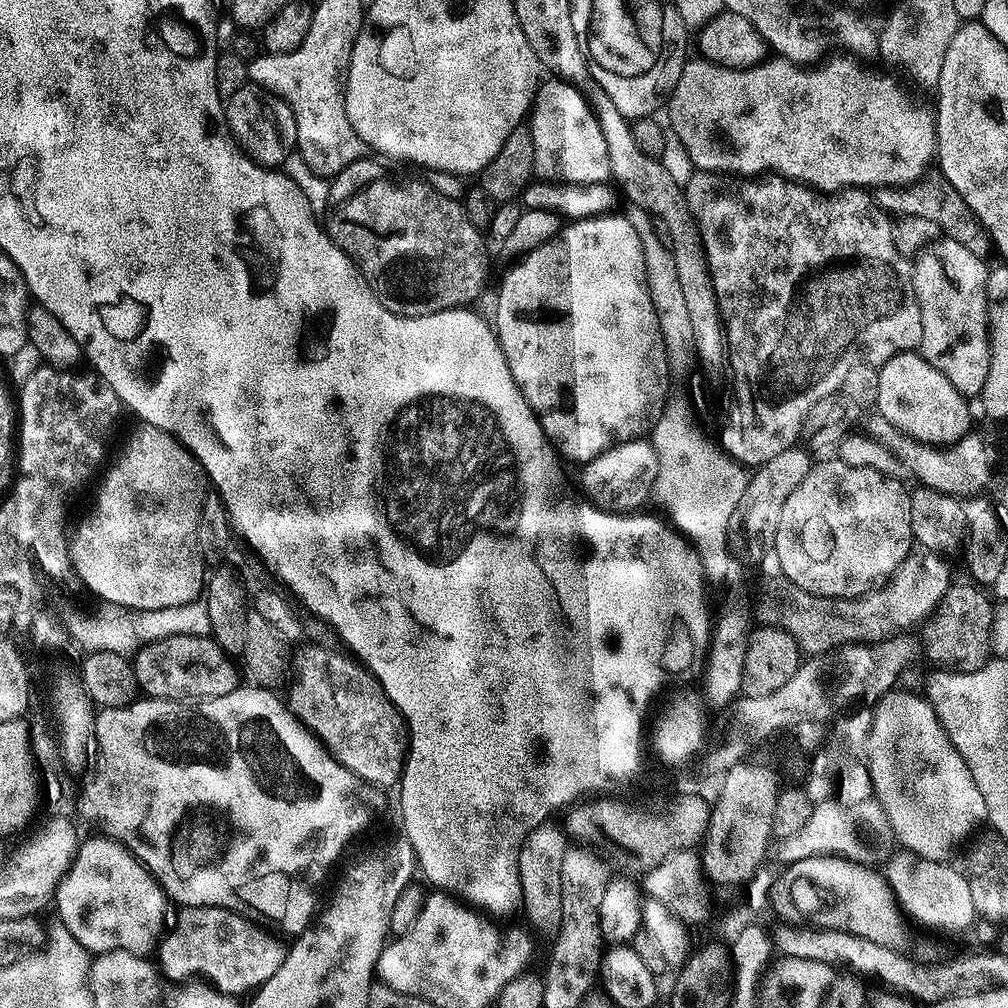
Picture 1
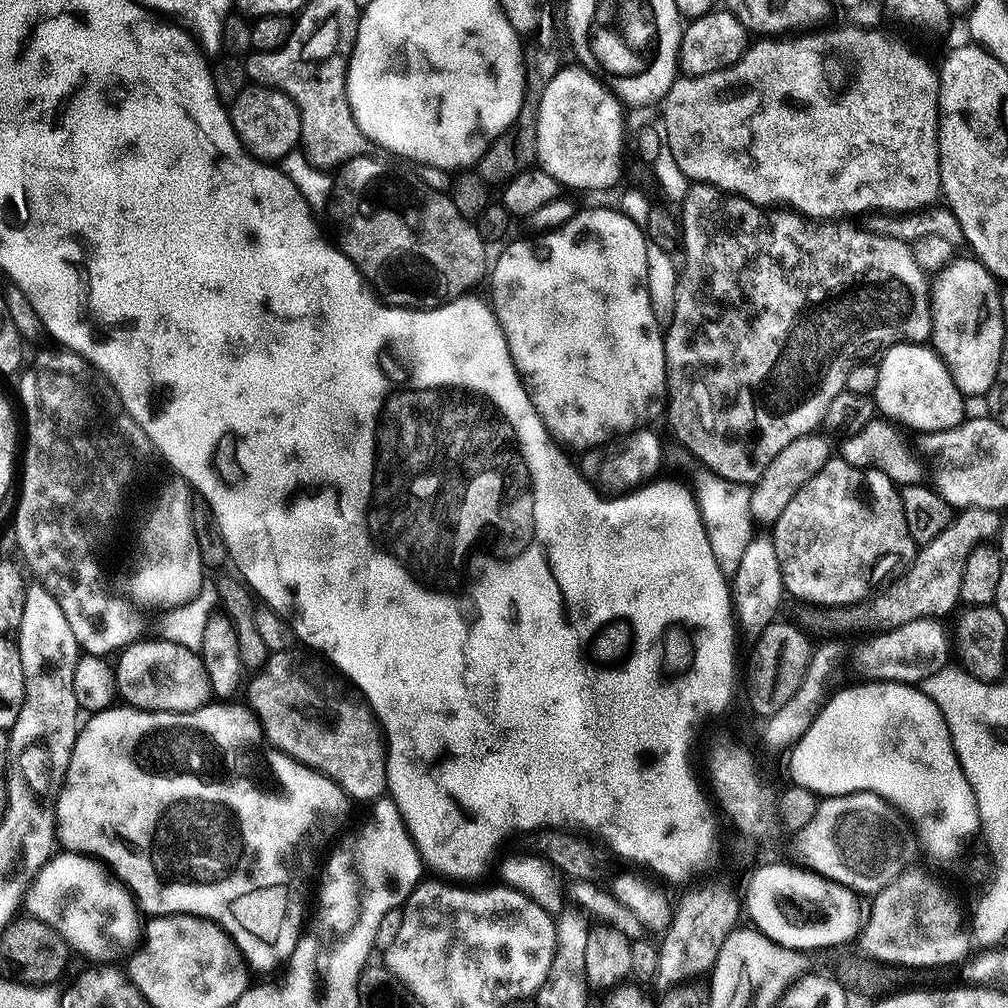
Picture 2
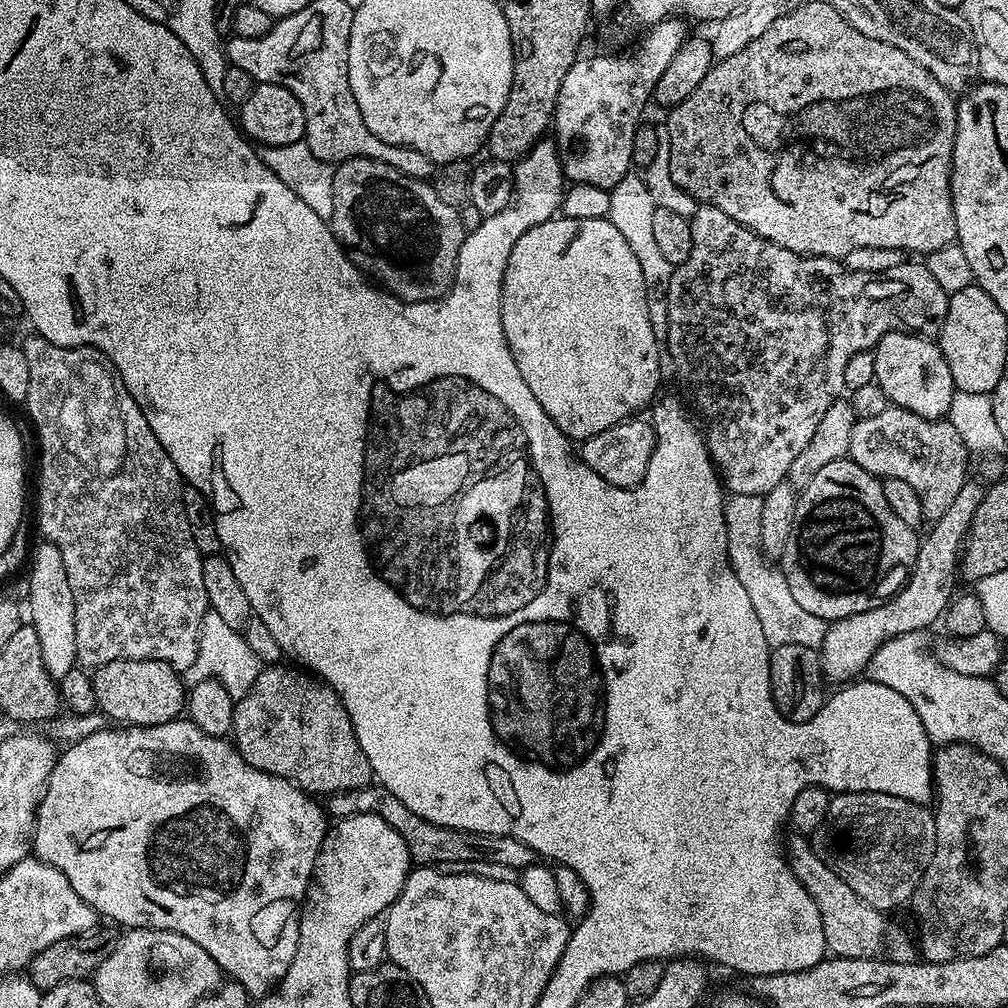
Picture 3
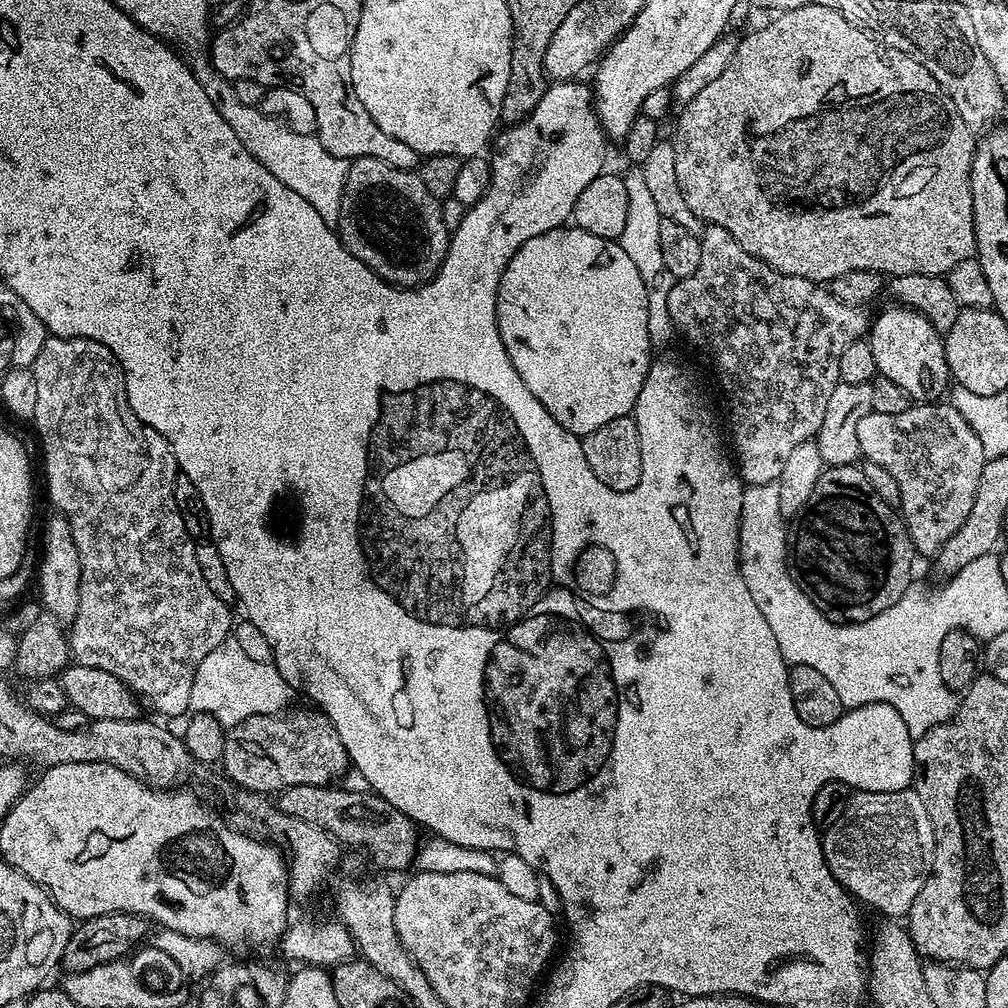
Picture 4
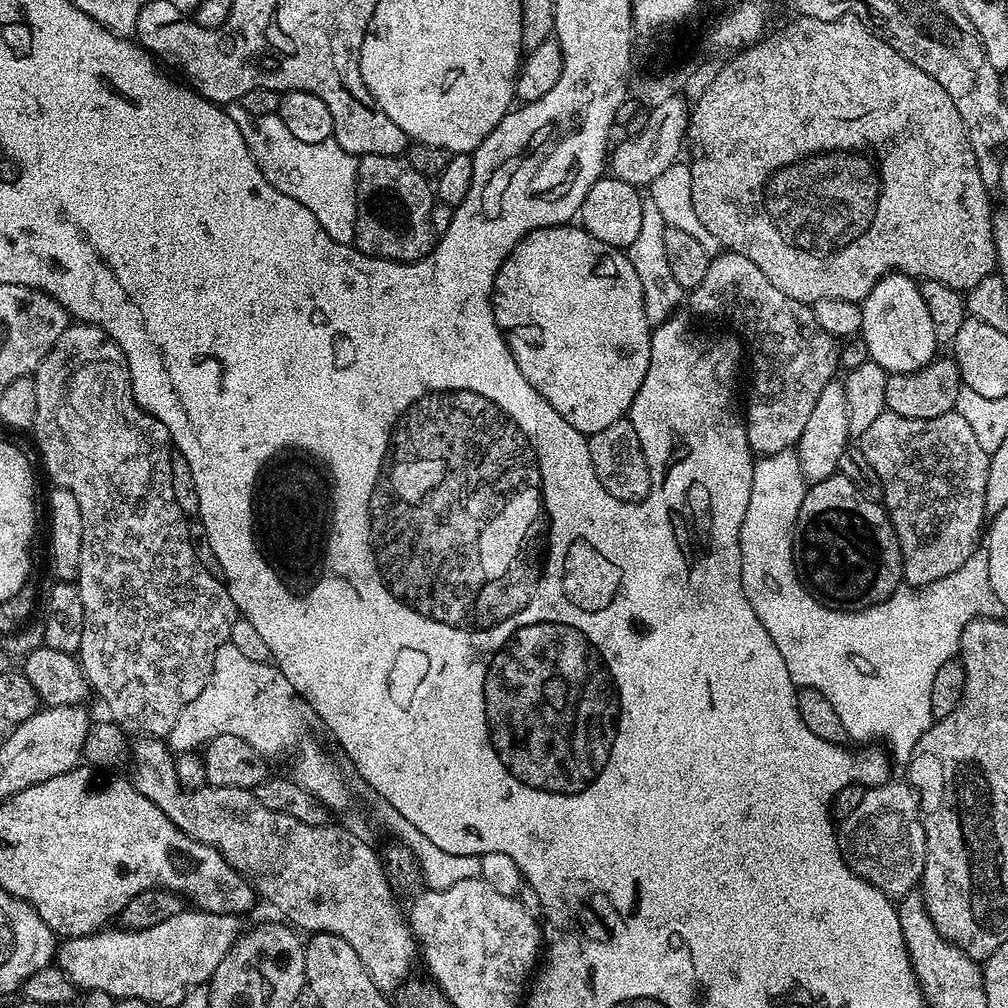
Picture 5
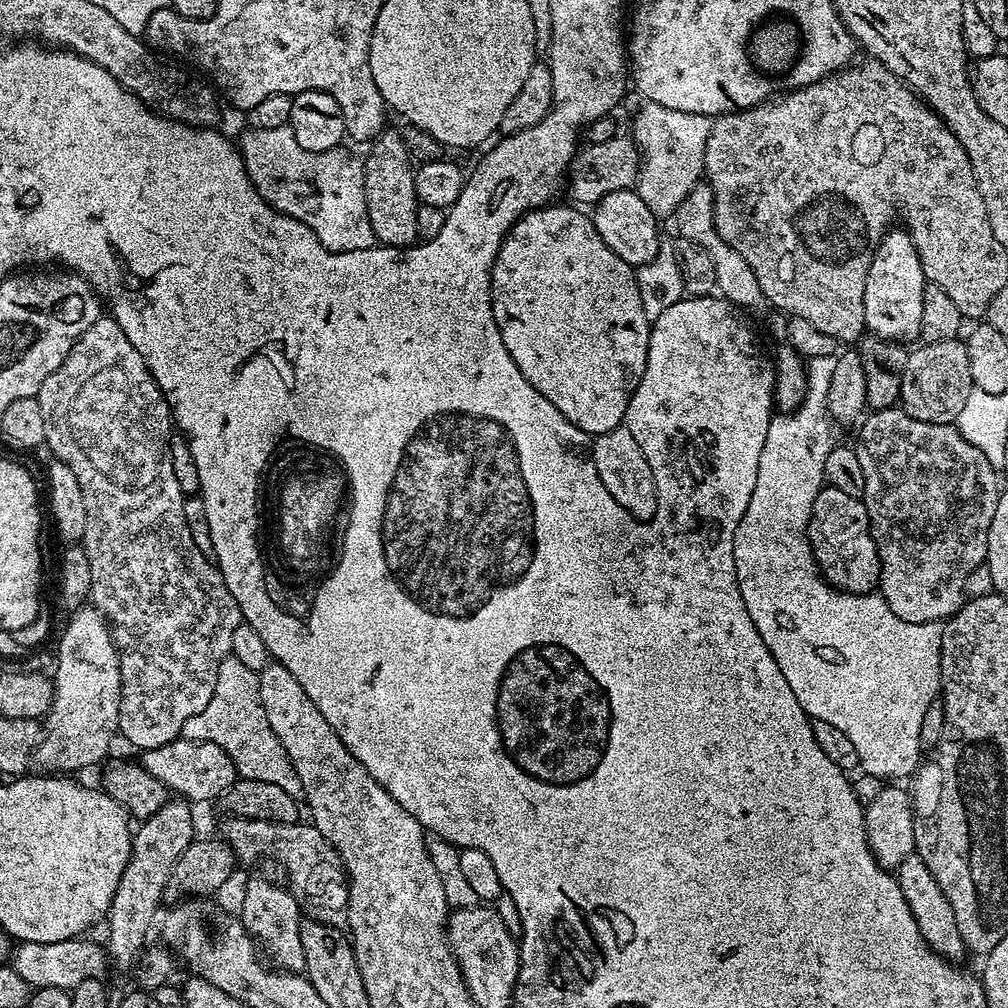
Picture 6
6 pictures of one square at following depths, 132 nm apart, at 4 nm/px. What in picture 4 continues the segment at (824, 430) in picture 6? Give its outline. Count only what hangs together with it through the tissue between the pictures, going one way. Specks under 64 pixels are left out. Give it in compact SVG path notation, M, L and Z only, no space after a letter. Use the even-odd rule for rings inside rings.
M753 484L745 487L740 515L740 573L747 582L750 598L762 610L762 618L770 625L770 631L778 641L778 650L789 664L802 664L818 670L834 686L841 705L845 709L860 708L864 704L889 704L906 722L906 730L914 738L926 734L934 726L944 724L956 713L958 696L942 678L938 662L939 646L920 638L920 628L904 628L904 616L900 612L886 610L869 620L837 622L820 611L809 596L794 582L788 568L788 541L786 517L779 510L779 486Z

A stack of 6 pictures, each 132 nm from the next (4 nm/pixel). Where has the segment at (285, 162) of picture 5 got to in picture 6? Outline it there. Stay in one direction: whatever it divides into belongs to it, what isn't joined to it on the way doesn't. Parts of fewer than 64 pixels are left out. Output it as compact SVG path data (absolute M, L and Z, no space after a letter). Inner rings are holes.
M288 124L273 129L251 129L238 140L238 147L244 158L244 165L252 185L261 196L284 216L303 218L314 231L316 237L331 252L349 252L359 248L371 248L377 243L374 230L368 224L366 214L366 190L364 189L364 162L358 155L351 156L347 147L331 148L325 152L302 150L294 130Z

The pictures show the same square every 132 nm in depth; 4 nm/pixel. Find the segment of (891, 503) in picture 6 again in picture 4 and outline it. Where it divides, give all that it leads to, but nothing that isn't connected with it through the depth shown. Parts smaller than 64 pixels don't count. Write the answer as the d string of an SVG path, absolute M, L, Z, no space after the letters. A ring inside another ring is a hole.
M920 402L898 414L880 414L870 411L862 422L858 422L858 446L861 457L869 464L882 466L898 482L900 491L899 515L904 522L912 547L928 558L935 557L940 547L961 525L973 505L974 494L978 488L978 478L982 478L984 461L982 442L970 424L958 414L958 410L948 402Z

